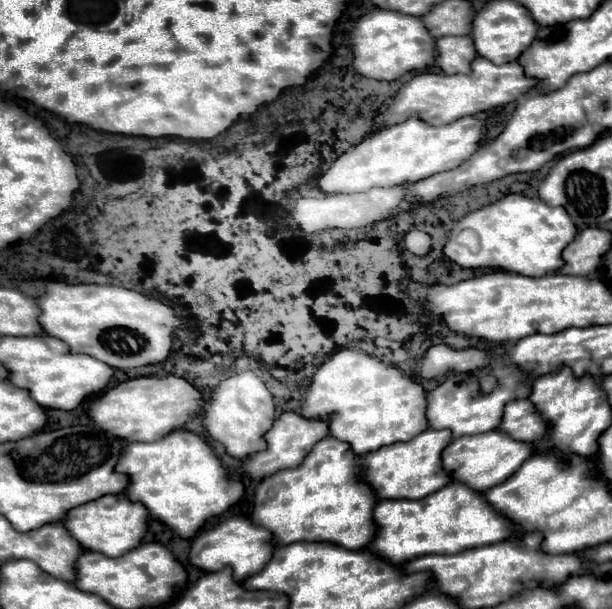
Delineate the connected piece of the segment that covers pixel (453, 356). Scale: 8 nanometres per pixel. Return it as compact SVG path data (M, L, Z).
M445 344L433 346L427 350L425 358L419 362L419 376L425 380L431 380L435 376L443 376L449 370L451 372L475 372L479 368L479 380L481 390L491 392L495 388L495 378L491 376L489 368L489 356L483 350L467 348L467 350L453 350Z

